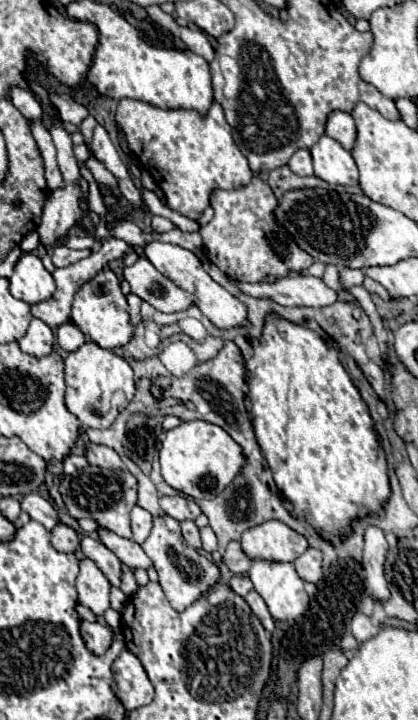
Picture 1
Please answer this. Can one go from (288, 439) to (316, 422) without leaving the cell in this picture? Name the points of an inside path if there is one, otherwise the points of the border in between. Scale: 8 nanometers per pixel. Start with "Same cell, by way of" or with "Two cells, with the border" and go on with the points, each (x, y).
Same cell, by way of (300, 426)

